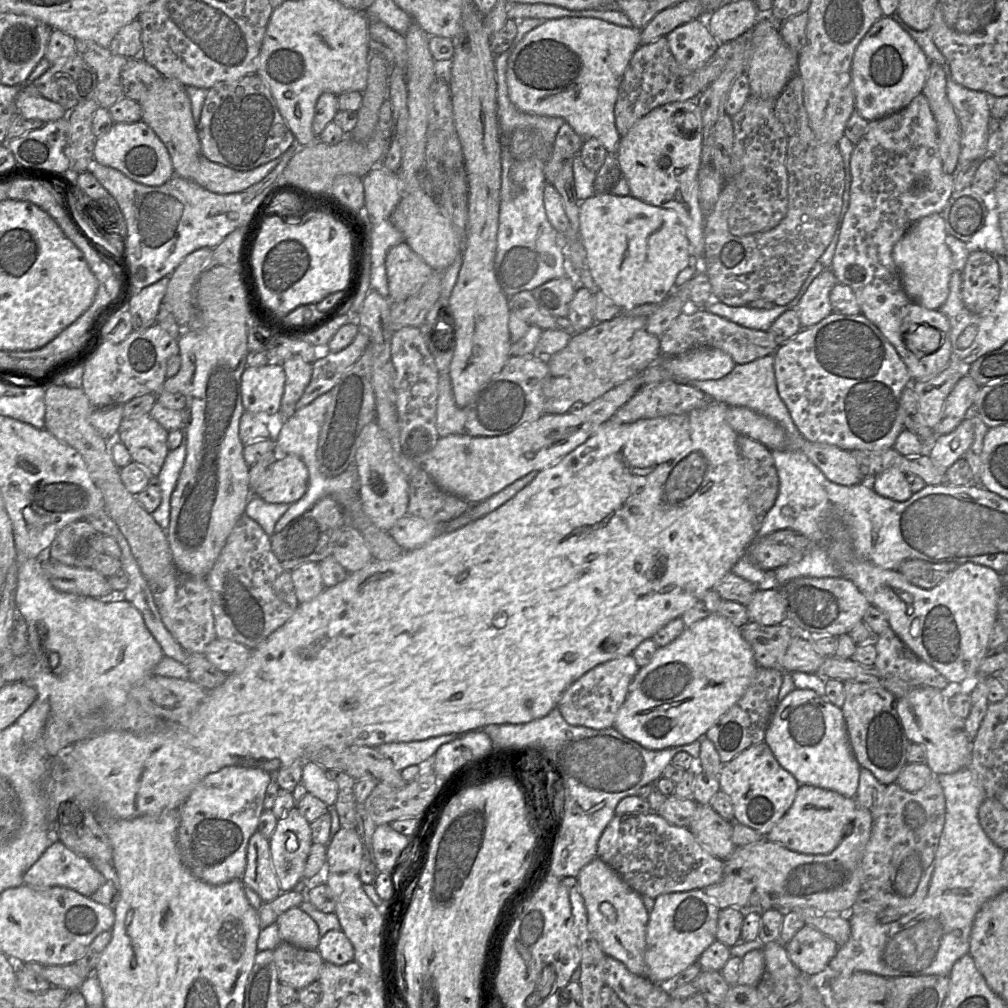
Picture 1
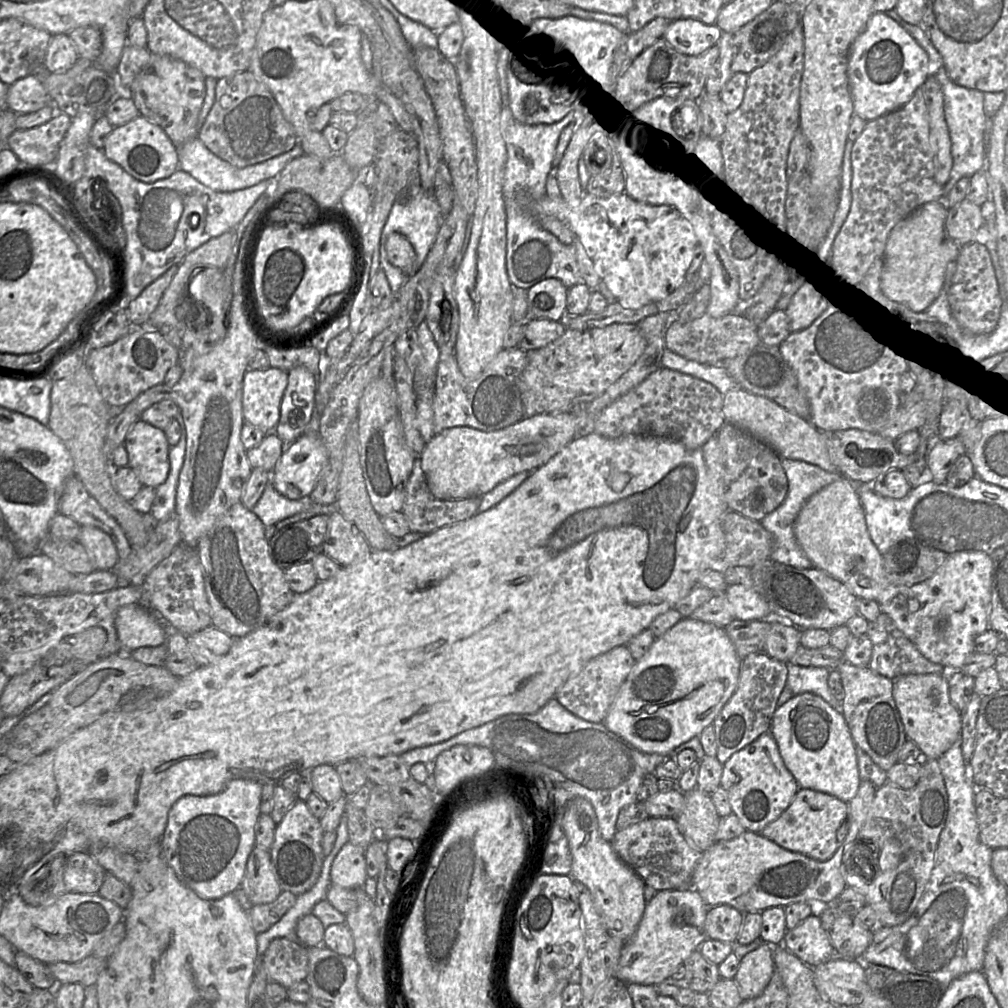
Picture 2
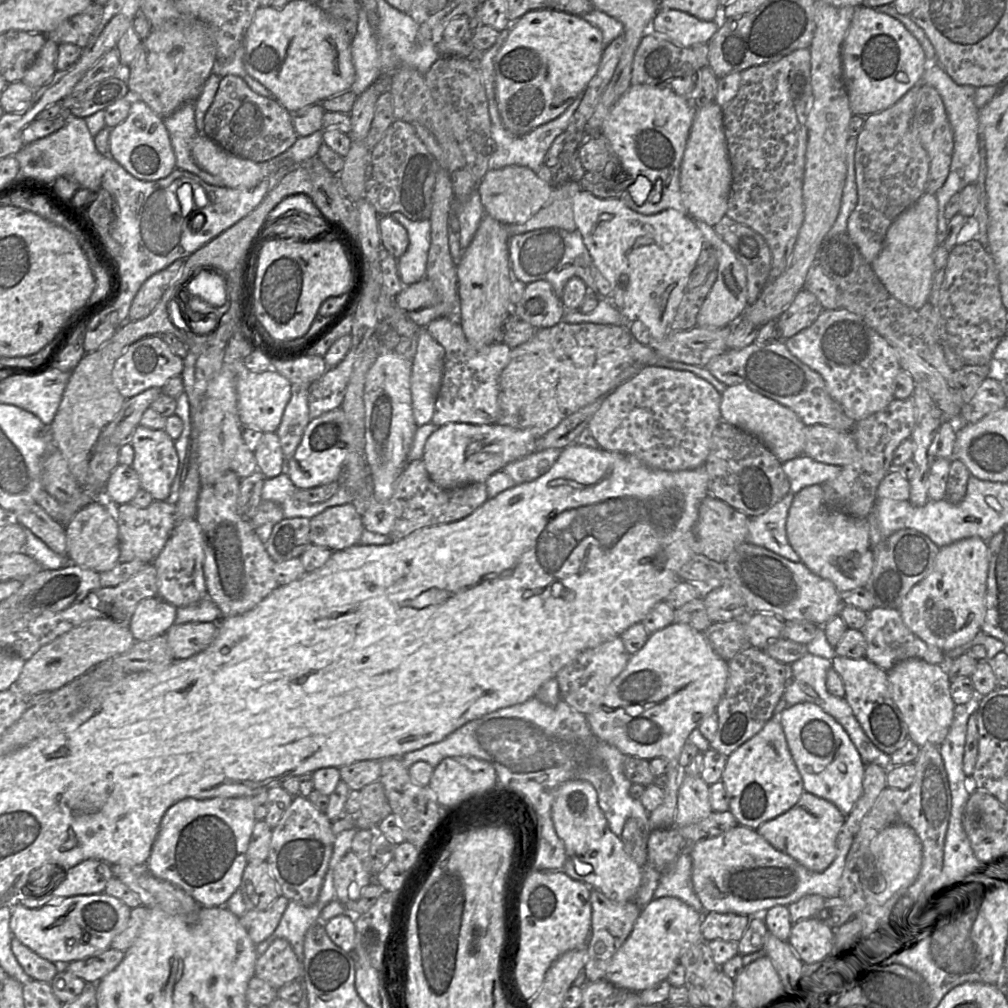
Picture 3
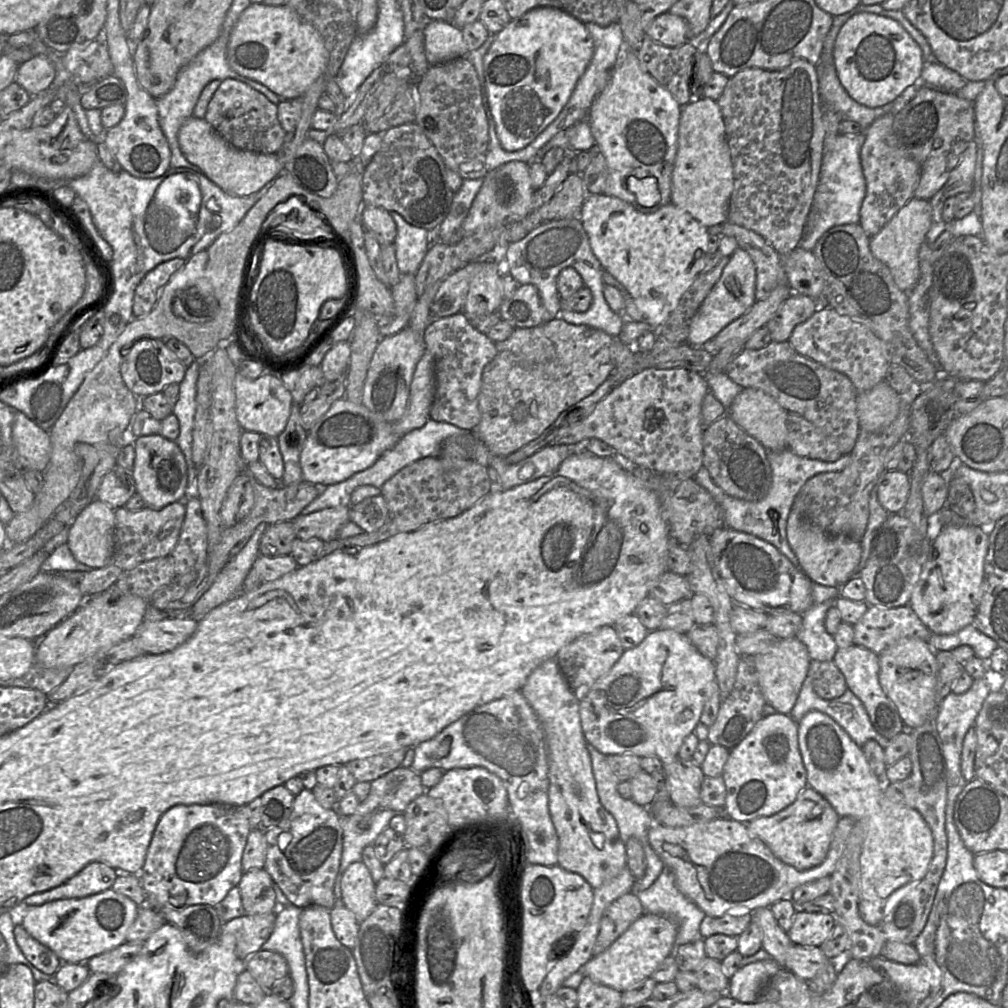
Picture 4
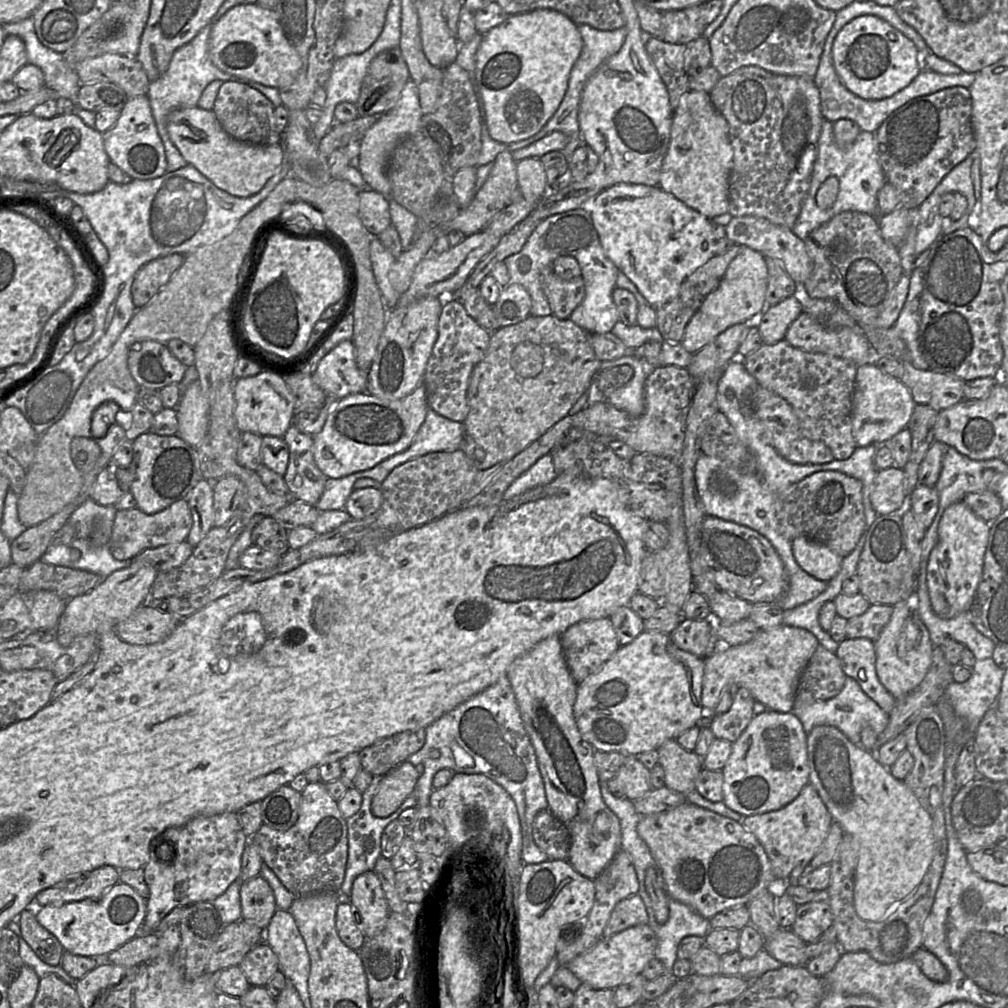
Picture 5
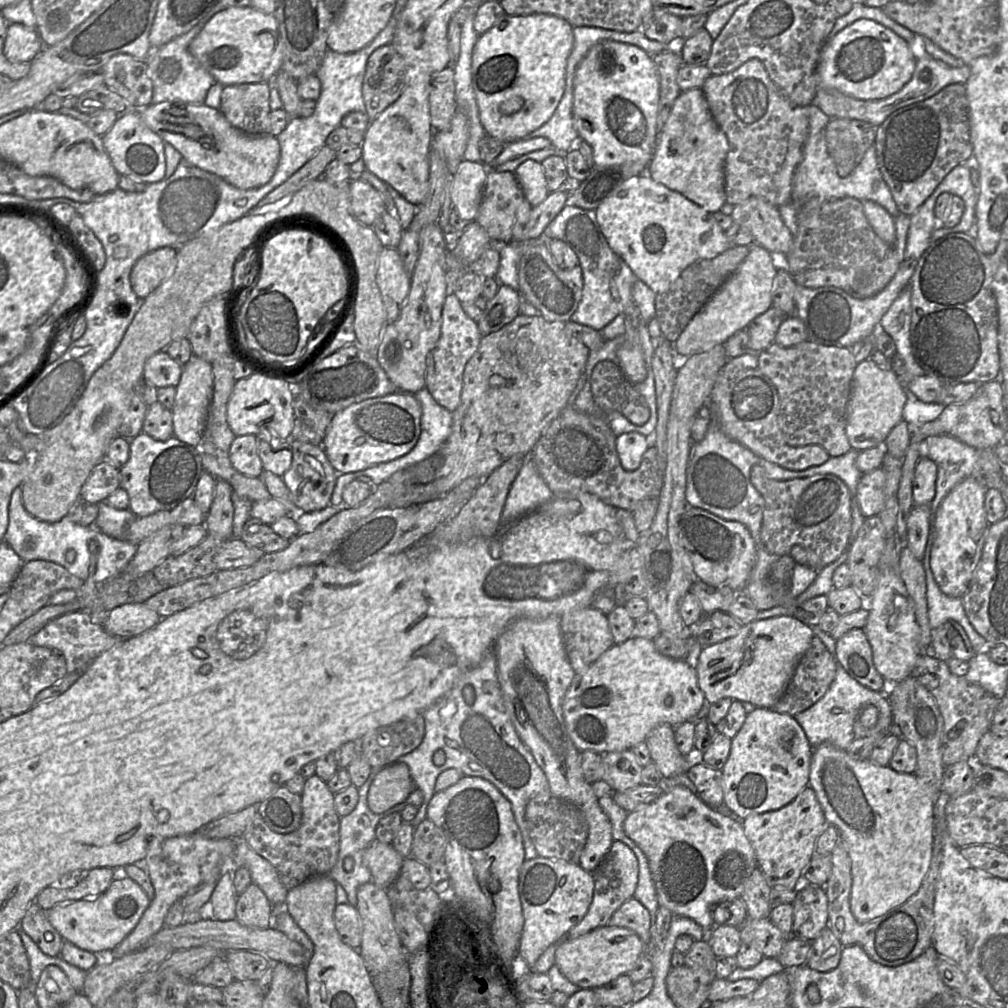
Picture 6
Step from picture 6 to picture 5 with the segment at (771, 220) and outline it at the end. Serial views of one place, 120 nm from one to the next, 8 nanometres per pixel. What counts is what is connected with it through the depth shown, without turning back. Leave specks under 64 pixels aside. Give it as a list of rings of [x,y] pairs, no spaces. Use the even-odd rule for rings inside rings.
[[[756,216],[732,217],[726,226],[726,237],[737,245],[748,246],[765,257],[777,259],[798,286],[802,286],[813,271],[814,264],[807,253],[804,241],[797,237],[792,229],[773,224],[766,218]]]

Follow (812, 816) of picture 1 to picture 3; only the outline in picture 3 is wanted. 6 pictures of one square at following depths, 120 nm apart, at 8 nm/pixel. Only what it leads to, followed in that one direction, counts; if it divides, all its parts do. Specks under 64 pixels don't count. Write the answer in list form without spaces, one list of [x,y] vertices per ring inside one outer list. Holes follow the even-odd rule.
[[[804,791],[792,808],[764,822],[756,831],[774,848],[789,855],[808,870],[823,872],[837,855],[838,835],[845,817],[832,802]]]

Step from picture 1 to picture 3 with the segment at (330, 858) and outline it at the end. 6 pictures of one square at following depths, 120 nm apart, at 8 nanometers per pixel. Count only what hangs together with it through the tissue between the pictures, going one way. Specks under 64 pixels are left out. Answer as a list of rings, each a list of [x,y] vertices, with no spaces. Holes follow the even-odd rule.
[[[352,850],[347,852],[334,869],[334,888],[336,900],[345,905],[359,898],[361,889],[374,881],[375,873],[369,873]]]

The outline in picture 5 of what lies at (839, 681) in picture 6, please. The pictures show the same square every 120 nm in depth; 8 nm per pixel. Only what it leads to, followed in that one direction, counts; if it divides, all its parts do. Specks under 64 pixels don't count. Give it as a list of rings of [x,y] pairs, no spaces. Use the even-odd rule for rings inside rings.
[[[846,678],[842,691],[835,697],[816,701],[804,707],[793,708],[792,712],[801,721],[804,731],[808,734],[816,726],[827,725],[838,728],[854,745],[860,745],[861,731],[869,726],[878,735],[889,723],[890,714],[869,698],[860,685],[852,678]]]

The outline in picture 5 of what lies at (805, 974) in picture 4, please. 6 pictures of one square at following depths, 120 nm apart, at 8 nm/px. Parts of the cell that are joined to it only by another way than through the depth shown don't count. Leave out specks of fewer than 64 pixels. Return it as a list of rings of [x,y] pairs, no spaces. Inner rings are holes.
[[[779,929],[764,939],[764,949],[785,966],[804,966],[808,962],[806,943],[791,929]]]

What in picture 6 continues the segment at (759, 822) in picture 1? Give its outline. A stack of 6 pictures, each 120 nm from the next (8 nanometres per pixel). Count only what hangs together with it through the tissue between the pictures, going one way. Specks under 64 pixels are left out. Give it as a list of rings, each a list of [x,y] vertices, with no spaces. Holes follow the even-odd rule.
[[[758,707],[753,711],[749,712],[746,719],[737,732],[737,734],[732,738],[731,749],[728,759],[722,770],[722,782],[723,782],[723,792],[724,792],[724,804],[728,806],[733,812],[735,812],[740,818],[745,820],[751,814],[764,813],[772,810],[777,810],[794,800],[794,798],[809,785],[810,778],[810,767],[813,755],[813,748],[805,734],[805,731],[800,726],[798,721],[794,716],[789,714],[782,714],[776,712],[771,708]]]

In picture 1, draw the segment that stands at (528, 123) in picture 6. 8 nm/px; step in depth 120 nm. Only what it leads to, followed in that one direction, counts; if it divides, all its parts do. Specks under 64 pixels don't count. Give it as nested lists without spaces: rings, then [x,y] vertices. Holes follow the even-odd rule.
[[[564,17],[545,20],[541,25],[525,35],[508,60],[506,81],[510,100],[522,112],[563,118],[581,138],[596,138],[603,144],[609,154],[616,155],[621,137],[615,125],[614,108],[626,68],[633,54],[640,46],[640,34],[641,30],[637,28],[622,27],[596,18]]]

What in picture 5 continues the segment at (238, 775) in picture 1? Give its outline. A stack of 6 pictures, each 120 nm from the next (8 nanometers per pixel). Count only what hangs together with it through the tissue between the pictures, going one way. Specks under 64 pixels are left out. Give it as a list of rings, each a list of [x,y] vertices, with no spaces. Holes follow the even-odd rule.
[[[228,812],[194,818],[184,826],[167,829],[152,841],[149,860],[143,867],[149,897],[142,932],[155,933],[159,922],[174,908],[201,901],[212,902],[231,883],[240,881],[242,854],[249,840],[237,813]]]

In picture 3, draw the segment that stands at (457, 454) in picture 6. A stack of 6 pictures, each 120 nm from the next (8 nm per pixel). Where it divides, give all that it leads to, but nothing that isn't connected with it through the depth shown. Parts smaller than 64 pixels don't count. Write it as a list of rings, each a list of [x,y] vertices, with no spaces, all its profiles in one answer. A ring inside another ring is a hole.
[[[559,322],[558,324],[549,328],[540,328],[535,335],[527,342],[511,349],[510,361],[500,374],[499,385],[499,406],[500,414],[497,420],[499,425],[507,425],[515,428],[529,429],[536,438],[542,437],[551,429],[555,428],[562,420],[569,415],[577,412],[581,408],[591,404],[596,399],[606,394],[614,387],[614,381],[627,367],[633,364],[633,359],[630,354],[630,342],[632,334],[627,325],[610,325],[610,324],[594,324],[594,323],[578,323],[569,324],[566,322]]]

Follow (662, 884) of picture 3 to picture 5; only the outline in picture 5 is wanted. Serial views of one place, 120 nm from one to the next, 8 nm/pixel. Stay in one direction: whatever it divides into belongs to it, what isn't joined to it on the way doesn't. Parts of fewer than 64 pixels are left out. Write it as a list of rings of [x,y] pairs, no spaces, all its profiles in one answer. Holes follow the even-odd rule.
[[[670,897],[667,902],[669,918],[665,924],[659,924],[654,912],[649,912],[646,906],[645,908],[648,914],[648,925],[657,938],[655,958],[663,964],[665,972],[672,972],[681,940],[688,936],[704,939],[711,928],[709,920],[689,906]]]

